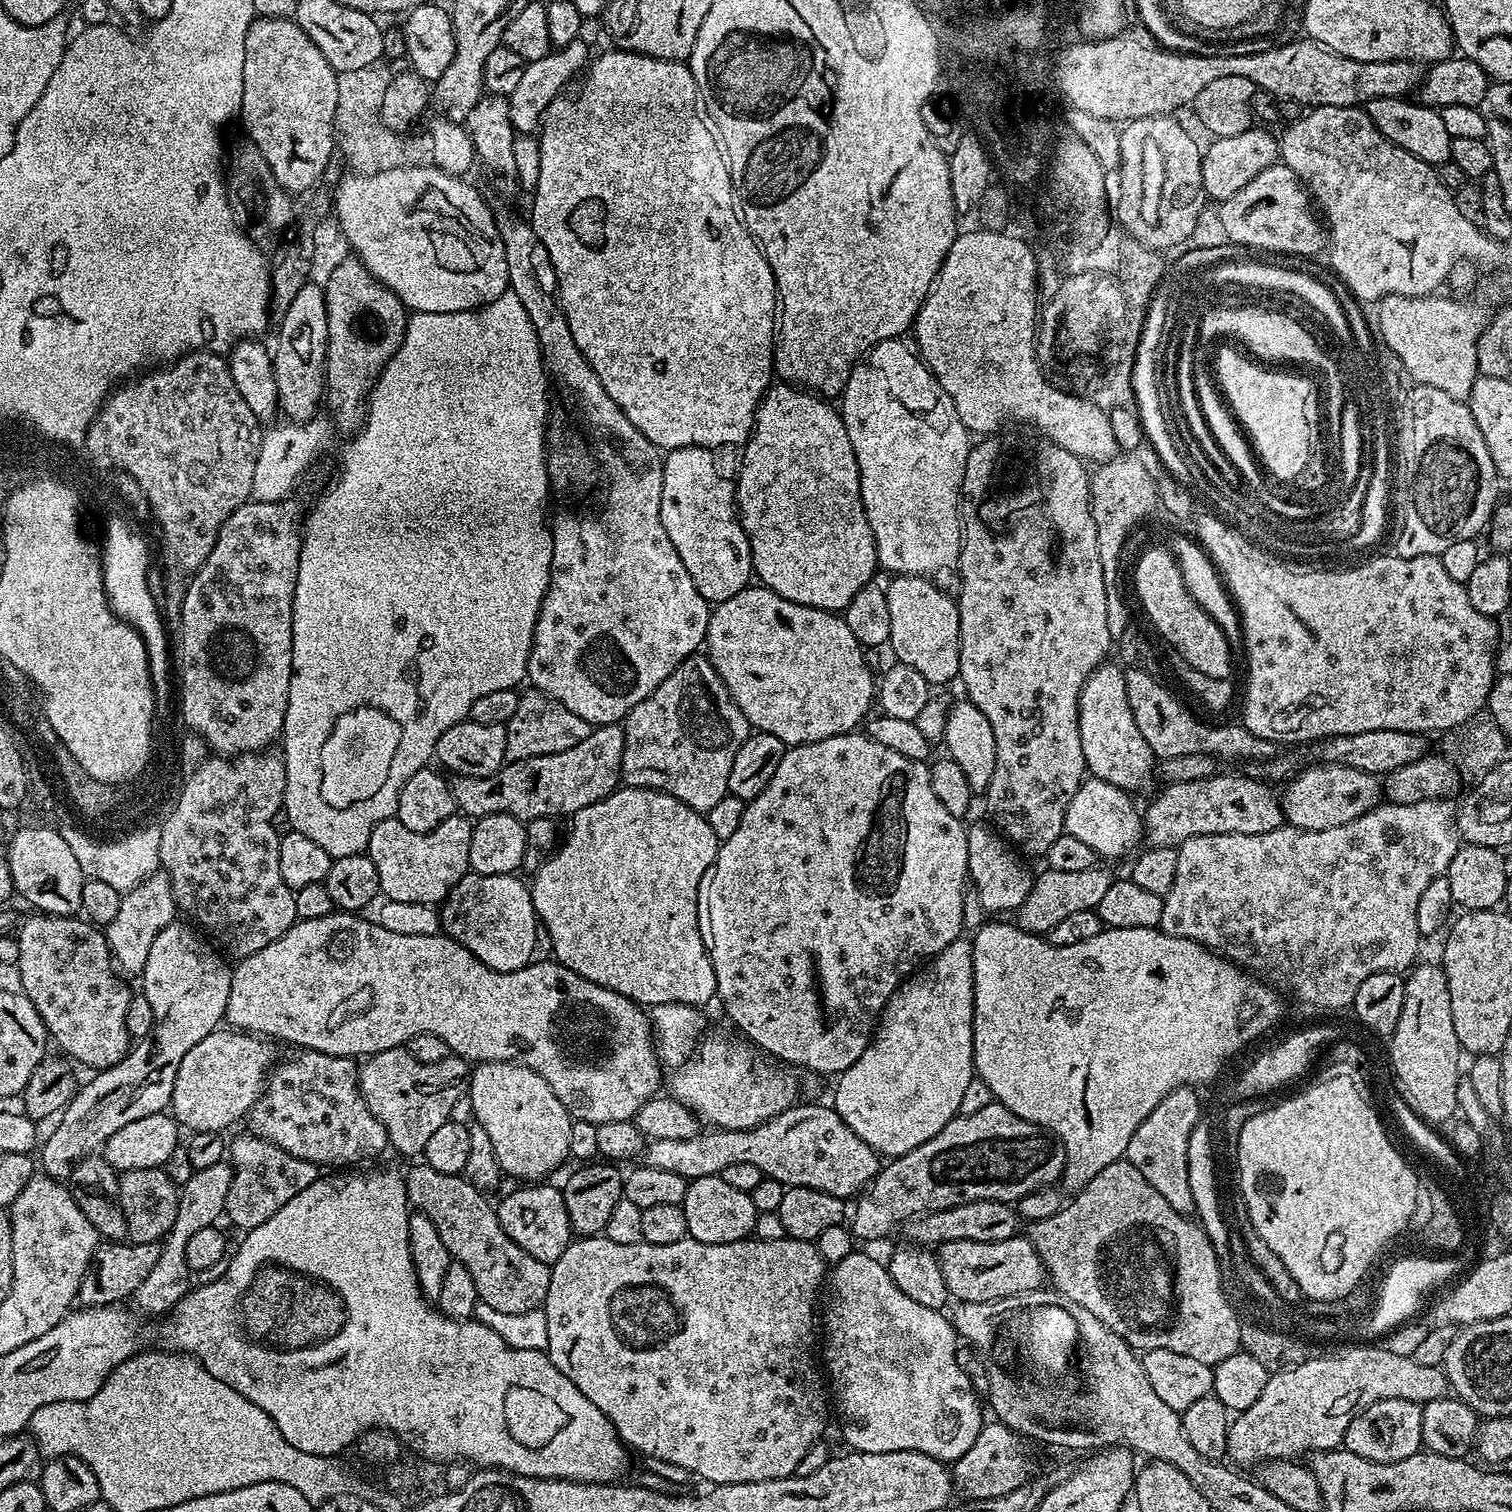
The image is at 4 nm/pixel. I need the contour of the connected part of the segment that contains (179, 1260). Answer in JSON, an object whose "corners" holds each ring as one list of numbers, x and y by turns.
{"corners":[[221,1162,214,1166,195,1169,190,1180,179,1185,178,1214,174,1218,172,1231,160,1244,158,1262,155,1262,153,1270,130,1297,131,1303,136,1303,146,1315,152,1316,155,1312,167,1313,190,1291,190,1283,188,1284,190,1269,186,1262,186,1246,190,1243,190,1238,198,1234,198,1230,211,1228,217,1223,216,1219,221,1219,226,1194,230,1194,231,1181,231,1163]]}

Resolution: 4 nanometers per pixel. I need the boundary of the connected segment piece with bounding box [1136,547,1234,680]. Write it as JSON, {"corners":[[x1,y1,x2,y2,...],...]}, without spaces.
{"corners":[[1167,547,1148,548,1141,554,1136,564,1136,596,1157,634,1169,644,1167,647,1182,654,1194,670,1202,670,1206,678,1227,680,1233,675,1234,649,1226,642,1226,634,1222,634,1218,622,1190,598,1190,590,1186,590,1186,582,1182,582,1182,570,1178,570,1178,562]]}

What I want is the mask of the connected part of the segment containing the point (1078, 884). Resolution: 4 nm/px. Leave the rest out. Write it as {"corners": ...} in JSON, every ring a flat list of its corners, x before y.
{"corners":[[1103,866,1090,870,1044,870,1041,876,1039,873,1035,877,1032,889,1018,909,1018,923,1027,932,1046,934,1054,926,1058,926,1062,918,1076,913,1077,910,1096,909,1106,890,1110,890,1113,879,1113,873,1108,873]]}

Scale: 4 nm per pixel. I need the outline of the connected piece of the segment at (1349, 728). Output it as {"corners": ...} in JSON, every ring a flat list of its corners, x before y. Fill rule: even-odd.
{"corners":[[1395,554,1389,556,1376,556,1373,560,1368,560,1365,564,1357,566,1341,567,1338,572,1307,572,1304,568,1297,568,1291,563,1286,566,1286,574,1282,576,1284,580,1234,580,1226,586,1234,586,1236,593,1233,596,1240,596,1240,601,1236,605,1237,612,1240,613,1240,626,1244,630,1244,647,1243,651,1248,652,1248,689,1244,692,1244,717,1242,723,1258,738,1271,740,1277,746,1283,744,1304,744,1318,740,1326,740,1329,736,1349,736,1350,734,1366,734,1366,730,1402,730,1403,732,1414,732,1417,734,1429,734,1428,732,1444,732,1447,728,1456,728,1459,724,1467,725,1472,715,1476,711,1483,709,1488,702,1488,695,1492,689,1492,683,1495,682,1498,669,1496,667,1496,652,1498,647,1498,637,1496,638,1497,621,1486,614,1478,614,1474,606,1470,606,1468,589,1465,585,1454,582,1450,574,1442,567,1439,556,1419,556,1418,558,1402,558]]}

